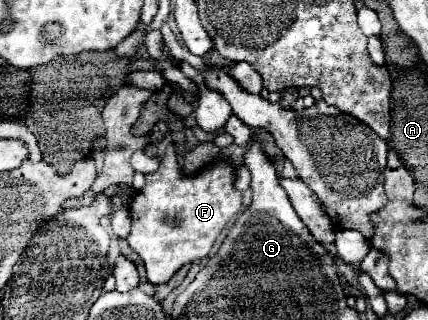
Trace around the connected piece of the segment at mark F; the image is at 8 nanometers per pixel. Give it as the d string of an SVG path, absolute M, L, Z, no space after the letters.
M168 145L160 167L146 175L146 185L130 201L132 229L126 241L144 261L152 285L166 283L182 265L210 253L216 237L242 207L242 193L234 181L236 167L224 157L214 159L196 173L182 173L176 145Z

